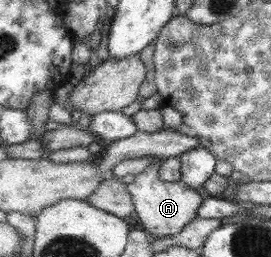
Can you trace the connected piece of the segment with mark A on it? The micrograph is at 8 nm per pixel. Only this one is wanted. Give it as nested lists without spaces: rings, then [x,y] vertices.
[[[149,157],[151,164],[138,174],[131,184],[125,184],[125,192],[131,197],[134,204],[134,214],[137,214],[138,222],[142,224],[143,230],[147,231],[152,238],[164,238],[180,233],[184,226],[195,220],[196,210],[204,200],[200,191],[194,191],[190,187],[183,186],[179,182],[161,182],[158,171],[163,158]]]

